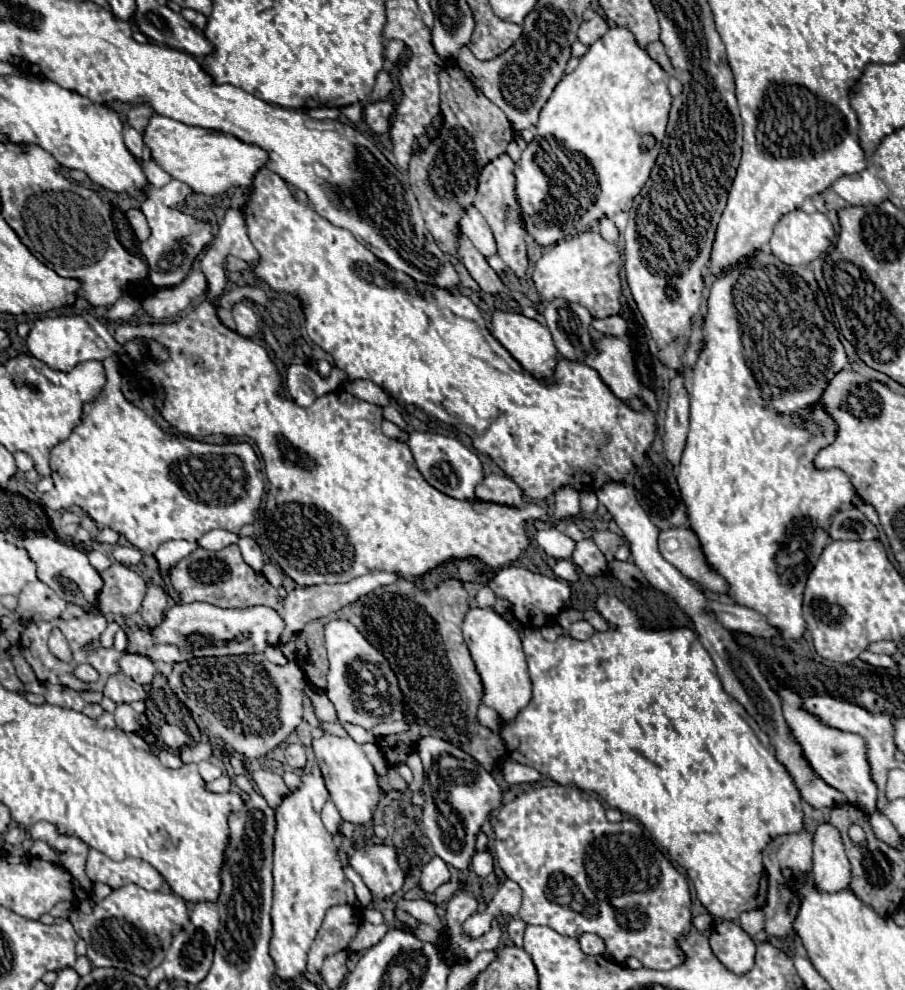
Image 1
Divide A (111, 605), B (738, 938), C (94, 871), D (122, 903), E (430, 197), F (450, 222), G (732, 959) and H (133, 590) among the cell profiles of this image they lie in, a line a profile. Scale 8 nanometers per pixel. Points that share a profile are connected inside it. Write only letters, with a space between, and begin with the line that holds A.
A H
B G
C
D
E F

